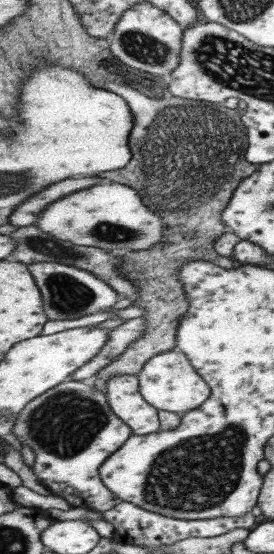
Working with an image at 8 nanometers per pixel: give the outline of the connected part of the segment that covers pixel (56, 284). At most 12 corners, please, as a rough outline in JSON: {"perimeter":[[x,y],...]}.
{"perimeter":[[28,265],[49,319],[111,309],[119,292],[71,265]]}

